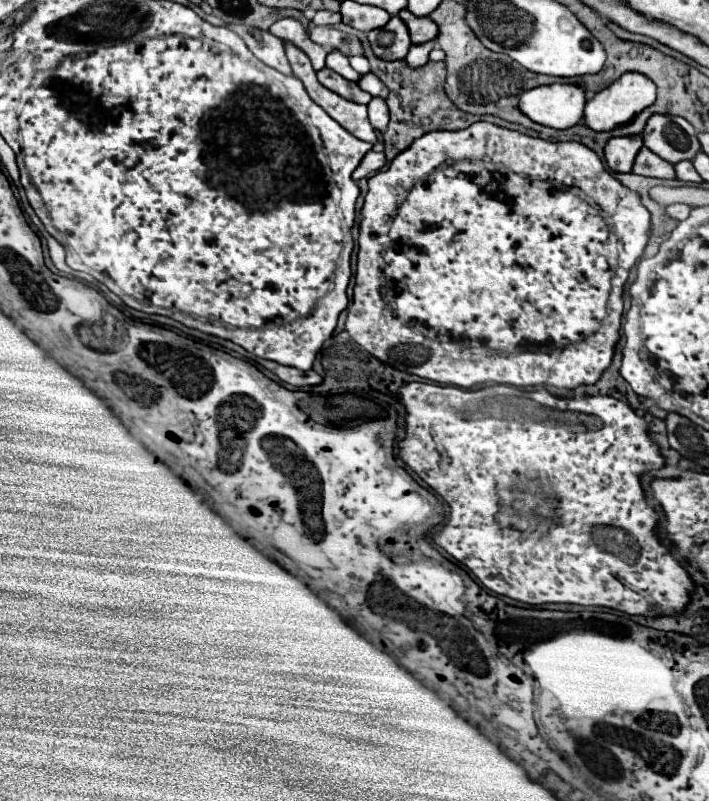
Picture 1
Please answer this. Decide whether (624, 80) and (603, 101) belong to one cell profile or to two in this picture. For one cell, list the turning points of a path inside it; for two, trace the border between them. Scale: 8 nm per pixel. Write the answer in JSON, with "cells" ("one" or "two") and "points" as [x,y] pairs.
{"cells":"one","points":[[622,91]]}

